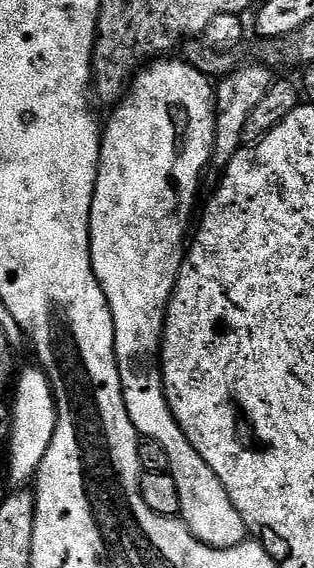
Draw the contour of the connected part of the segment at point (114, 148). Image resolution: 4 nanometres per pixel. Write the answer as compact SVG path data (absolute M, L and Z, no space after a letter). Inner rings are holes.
M175 59L172 63L159 63L163 61L155 61L150 65L152 67L147 67L143 72L136 74L134 76L133 82L129 88L129 94L114 108L115 111L111 115L111 120L108 123L105 123L105 134L102 136L103 140L103 148L101 149L101 153L99 154L99 176L97 177L97 185L90 192L91 196L89 196L89 202L91 204L91 260L93 261L93 273L97 277L97 281L101 285L101 289L105 293L105 297L107 298L107 304L109 305L109 309L111 310L111 316L113 317L113 321L115 322L115 356L117 357L117 365L119 366L119 372L121 373L121 385L123 386L123 396L125 397L125 405L129 409L129 417L133 421L133 425L139 430L140 436L156 439L161 445L165 445L165 453L169 453L169 465L171 466L170 475L175 478L177 481L177 491L179 496L181 497L181 519L182 522L186 523L189 530L196 535L197 538L201 540L205 545L209 545L210 547L216 547L218 551L224 551L225 549L229 549L230 547L236 547L238 543L244 542L248 538L249 532L247 526L245 525L245 521L241 517L241 513L237 508L233 505L233 501L229 497L229 493L225 489L225 485L221 485L221 481L217 477L217 473L213 473L213 469L209 466L209 464L205 461L205 457L201 457L201 453L197 451L193 444L187 440L187 435L183 432L181 425L175 419L175 415L172 413L170 407L167 406L167 386L163 384L163 360L161 358L163 354L163 328L167 325L167 307L171 303L171 295L175 291L175 285L179 281L179 274L181 273L181 269L183 268L185 262L185 256L189 250L189 232L193 227L193 220L197 215L197 207L195 211L195 202L199 199L199 182L203 179L203 170L207 167L207 162L210 164L212 162L213 156L215 154L215 117L217 114L217 87L214 82L208 76L204 75L200 68L196 67L194 62L187 61L187 63L182 63L181 60Z

